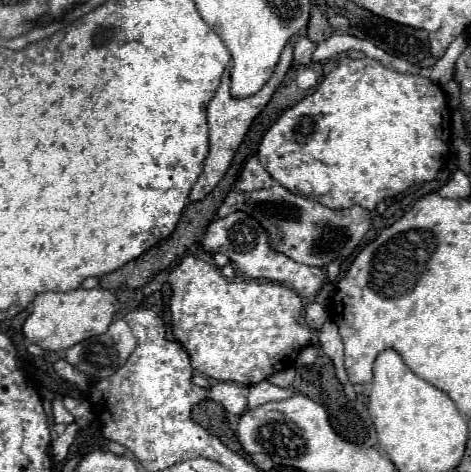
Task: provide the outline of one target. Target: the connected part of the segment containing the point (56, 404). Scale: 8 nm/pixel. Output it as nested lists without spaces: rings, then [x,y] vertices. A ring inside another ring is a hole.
[[[53,400],[53,402],[51,402],[51,408],[53,408],[53,420],[55,420],[55,422],[63,422],[63,424],[75,422],[75,418],[63,408],[63,402],[61,402],[61,400]]]

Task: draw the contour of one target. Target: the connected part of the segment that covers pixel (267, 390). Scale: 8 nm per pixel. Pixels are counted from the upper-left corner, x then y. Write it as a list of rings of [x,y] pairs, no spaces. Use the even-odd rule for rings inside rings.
[[[263,380],[249,388],[249,408],[257,408],[271,400],[285,400],[295,394],[299,394],[297,388],[279,388],[279,386],[273,386],[271,382]]]

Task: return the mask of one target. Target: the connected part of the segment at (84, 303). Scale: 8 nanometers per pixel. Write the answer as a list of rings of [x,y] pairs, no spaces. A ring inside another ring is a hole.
[[[103,288],[93,290],[71,290],[71,292],[43,292],[33,300],[33,310],[23,322],[23,334],[29,342],[41,346],[43,350],[67,350],[91,336],[107,332],[115,312],[119,310],[119,300]]]

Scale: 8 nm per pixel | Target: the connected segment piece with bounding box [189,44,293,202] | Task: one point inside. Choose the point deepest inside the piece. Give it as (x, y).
(229, 119)

